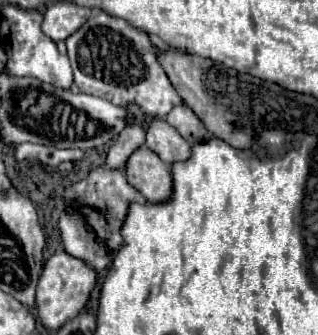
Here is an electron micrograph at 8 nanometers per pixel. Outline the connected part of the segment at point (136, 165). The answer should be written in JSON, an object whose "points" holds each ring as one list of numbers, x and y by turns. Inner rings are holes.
{"points":[[138,148,126,164,128,182,150,202,162,204,172,196,172,170,150,148]]}

